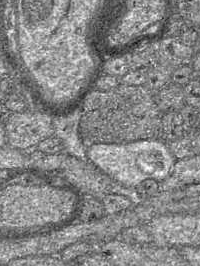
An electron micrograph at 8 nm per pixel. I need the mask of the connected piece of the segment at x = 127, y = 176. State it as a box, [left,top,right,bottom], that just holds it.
[87,138,176,190]

